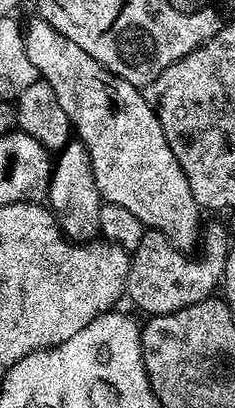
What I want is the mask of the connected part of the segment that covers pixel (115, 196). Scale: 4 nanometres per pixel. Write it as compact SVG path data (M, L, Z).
M32 16L25 22L23 39L25 52L29 52L33 68L37 68L39 78L47 82L49 88L53 88L61 109L65 111L65 116L69 116L78 141L83 142L89 152L93 176L103 201L121 204L121 208L133 212L133 216L137 216L146 229L160 230L178 250L194 251L201 238L201 208L197 200L193 200L189 180L185 180L185 172L181 172L181 164L177 164L177 156L173 156L173 148L169 148L169 140L165 140L165 132L161 132L161 124L147 102L144 91L97 64L97 60L93 60L85 48L73 44L69 36L61 36L57 28L41 17Z

